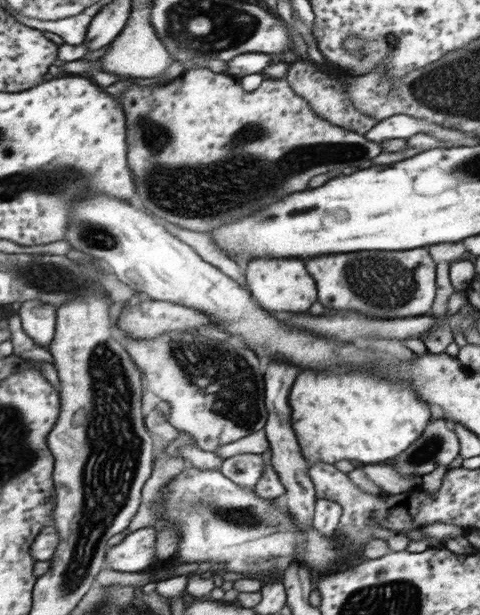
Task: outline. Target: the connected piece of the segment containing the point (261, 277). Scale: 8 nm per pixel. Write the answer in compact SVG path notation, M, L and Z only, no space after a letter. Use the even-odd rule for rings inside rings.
M250 259L243 264L243 275L245 285L251 297L265 310L288 311L288 313L304 313L308 307L316 301L316 287L314 279L306 273L304 263L296 259L272 259L272 261L262 261L262 259Z

